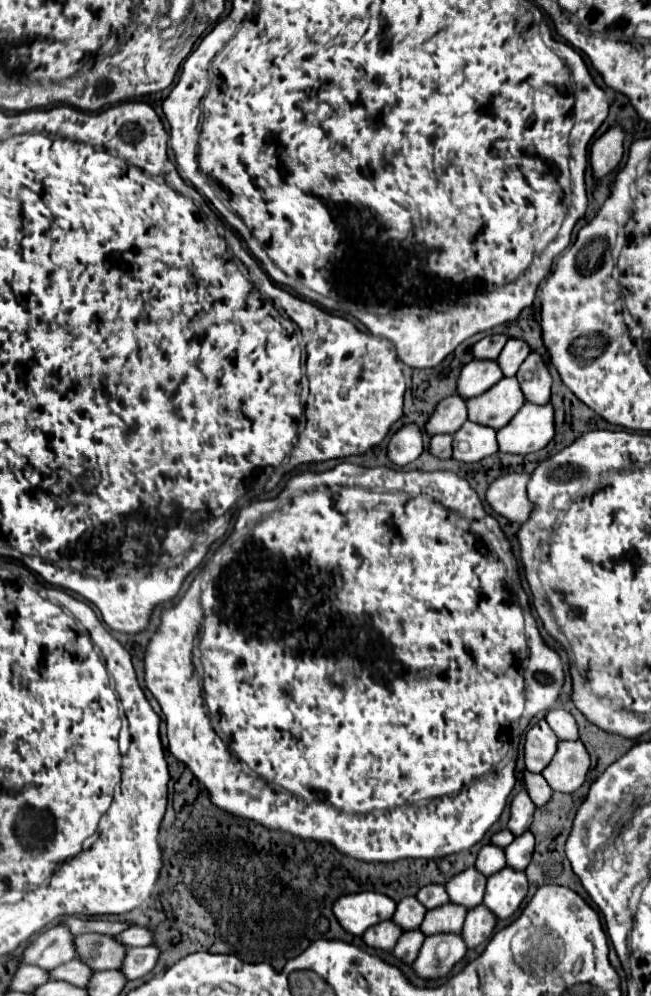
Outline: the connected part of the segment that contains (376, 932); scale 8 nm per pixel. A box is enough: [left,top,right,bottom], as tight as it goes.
[363,920,401,950]

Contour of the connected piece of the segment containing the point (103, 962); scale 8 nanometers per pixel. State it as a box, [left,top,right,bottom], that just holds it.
[75,934,123,972]

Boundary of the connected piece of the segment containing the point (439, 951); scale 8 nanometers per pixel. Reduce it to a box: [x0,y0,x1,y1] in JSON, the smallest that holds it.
[411,936,467,980]

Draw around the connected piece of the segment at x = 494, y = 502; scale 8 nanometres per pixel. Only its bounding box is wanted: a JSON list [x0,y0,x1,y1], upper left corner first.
[485,474,533,522]

